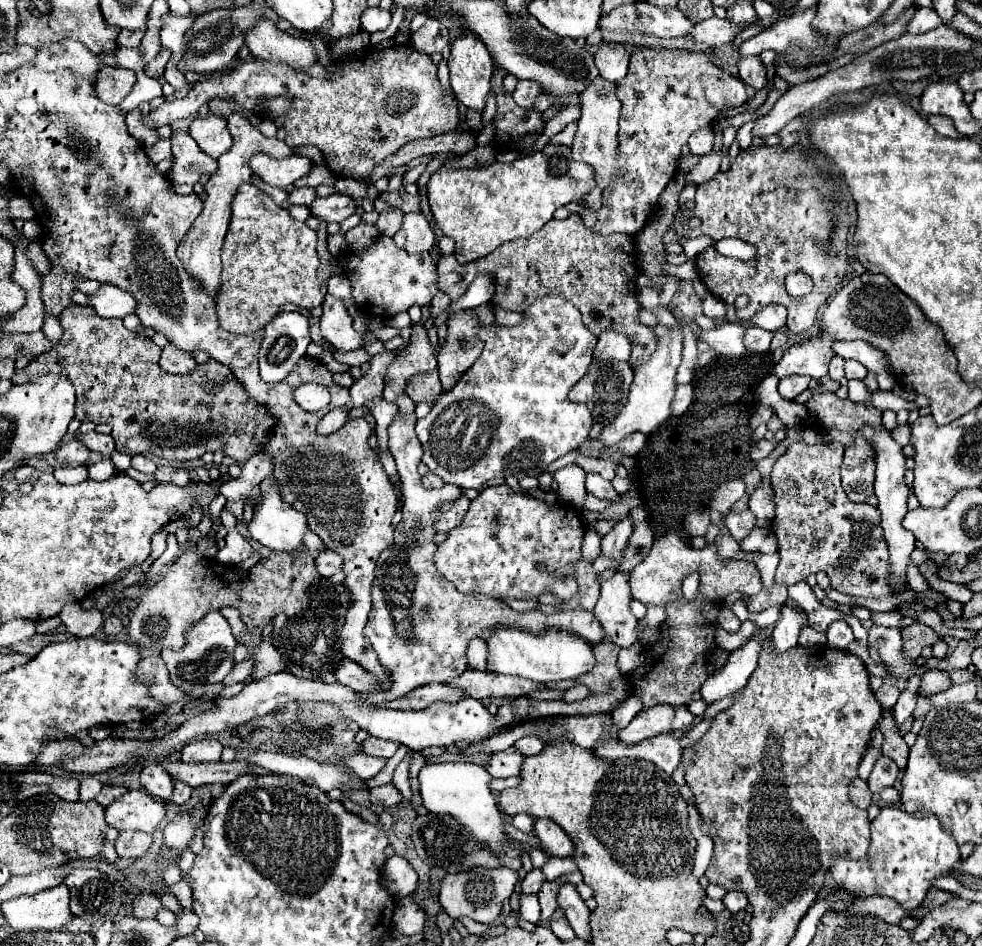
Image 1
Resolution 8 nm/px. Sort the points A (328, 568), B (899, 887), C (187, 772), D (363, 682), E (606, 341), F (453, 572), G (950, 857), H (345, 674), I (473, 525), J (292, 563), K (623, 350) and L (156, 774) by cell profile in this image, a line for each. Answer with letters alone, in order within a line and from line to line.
A
B G
C
D H
E K
F I
J
L

